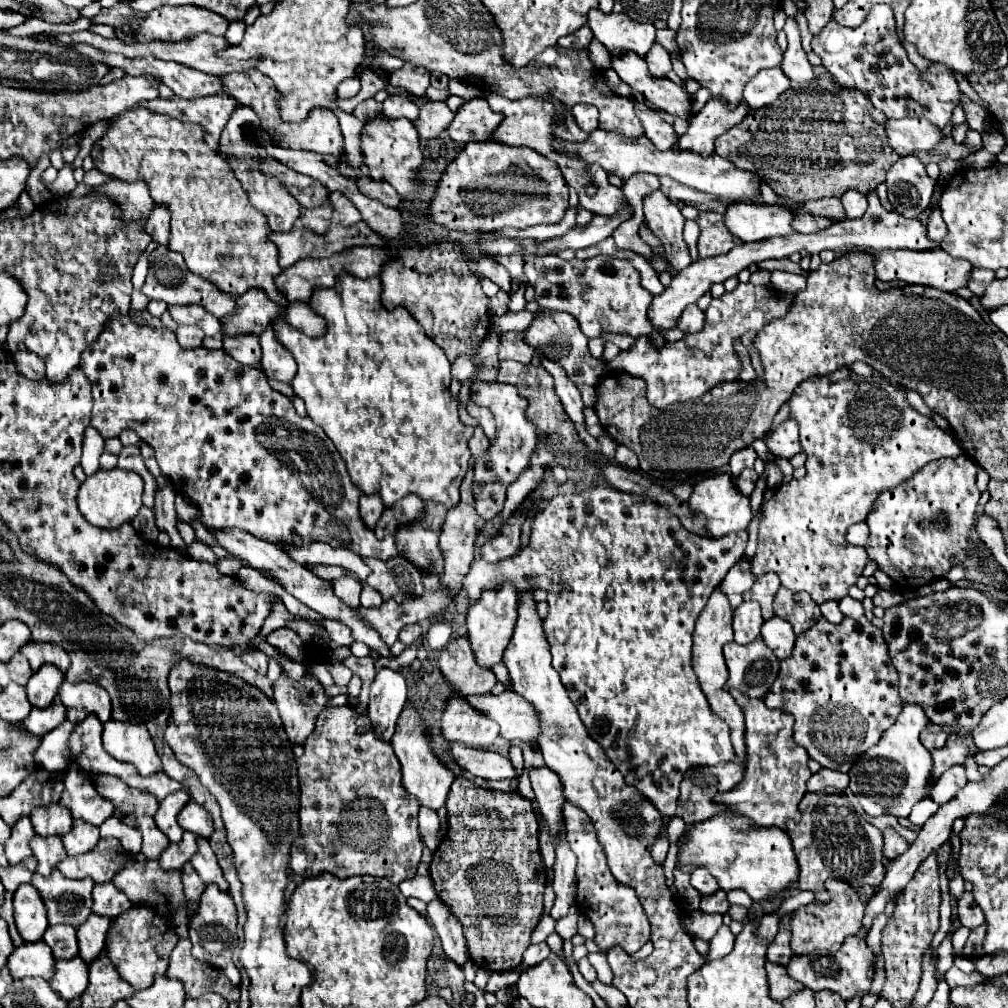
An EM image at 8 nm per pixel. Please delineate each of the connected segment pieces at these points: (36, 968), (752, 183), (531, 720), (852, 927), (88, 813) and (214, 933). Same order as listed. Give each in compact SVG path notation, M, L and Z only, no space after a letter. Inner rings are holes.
M43 940L25 942L13 950L7 960L7 968L15 980L39 976L51 982L51 978L55 976L55 958L51 956L51 948L47 948Z
M597 128L583 142L567 142L567 140L555 138L553 150L557 154L565 154L569 158L579 158L585 164L599 164L607 174L615 174L623 180L627 180L633 174L647 172L647 174L655 174L655 176L671 176L673 180L681 182L689 188L695 188L695 190L701 190L701 192L707 192L707 194L713 194L713 196L719 196L725 200L739 200L745 196L759 194L757 176L751 172L739 170L729 160L723 160L717 154L711 154L705 158L693 150L681 150L681 148L669 148L669 150L661 152L645 136L627 138L627 136L619 136L617 132L607 132L603 128Z
M505 690L499 696L481 694L481 696L469 696L467 700L475 710L491 716L501 726L499 734L509 742L513 744L539 742L539 736L543 734L543 722L535 712L535 706L517 692Z
M827 880L827 890L831 894L831 900L827 904L815 902L797 908L791 914L791 948L793 954L807 954L815 950L827 950L837 952L847 936L855 936L861 930L863 920L863 902L859 900L859 894L849 884L843 884L841 880Z
M75 762L69 764L63 778L63 806L71 810L73 818L81 818L93 826L101 826L105 818L113 816L113 804L99 796L89 782L91 778L87 776L87 772L83 772L83 768L79 768Z
M217 884L205 886L205 890L201 894L201 902L199 902L195 914L189 918L189 940L193 944L193 956L223 970L223 974L233 984L239 984L241 976L231 958L233 946L237 944L235 928L237 928L237 910L235 910L235 902L231 900L231 894L219 890Z

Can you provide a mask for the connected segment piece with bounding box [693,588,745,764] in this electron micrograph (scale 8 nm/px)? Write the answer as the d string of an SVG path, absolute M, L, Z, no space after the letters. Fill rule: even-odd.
M715 588L715 592L709 596L707 606L703 608L701 616L697 618L695 624L695 632L693 632L693 670L699 678L699 684L707 696L707 702L711 706L711 710L729 724L731 728L731 742L735 748L735 754L739 758L741 764L745 764L745 744L743 744L743 712L741 708L735 704L733 696L729 692L723 690L725 682L727 682L727 666L723 660L723 644L733 640L733 628L731 628L731 618L733 618L733 610L729 604L729 598Z

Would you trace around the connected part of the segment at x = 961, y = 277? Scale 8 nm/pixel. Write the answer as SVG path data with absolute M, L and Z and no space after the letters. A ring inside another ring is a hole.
M943 248L933 250L895 250L895 252L871 252L875 256L875 272L879 280L903 280L907 284L923 284L943 292L955 292L967 286L973 266L967 260L951 258Z

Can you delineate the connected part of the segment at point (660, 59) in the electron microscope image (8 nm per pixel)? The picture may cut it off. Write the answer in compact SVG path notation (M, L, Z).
M655 44L655 46L649 50L649 54L647 54L645 60L647 60L649 72L651 72L653 76L665 78L667 72L671 70L671 58L669 58L669 52L667 52L663 46L659 46L659 44Z

